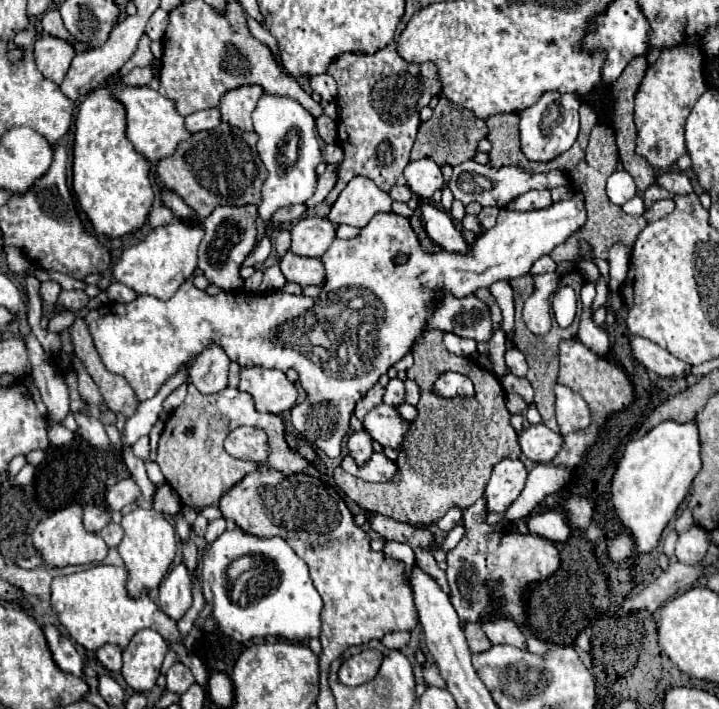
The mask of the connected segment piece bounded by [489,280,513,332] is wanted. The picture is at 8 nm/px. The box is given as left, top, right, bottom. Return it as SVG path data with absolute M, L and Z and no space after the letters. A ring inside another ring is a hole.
M501 280L489 286L489 290L495 294L495 300L503 310L503 330L511 332L513 330L513 288L511 284Z

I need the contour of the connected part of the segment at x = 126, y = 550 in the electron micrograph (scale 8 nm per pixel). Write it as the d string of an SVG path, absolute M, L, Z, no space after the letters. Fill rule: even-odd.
M137 508L129 514L125 514L121 526L125 530L125 536L117 550L125 562L125 568L129 570L127 590L129 590L129 594L137 596L141 590L157 588L161 578L167 574L167 570L177 554L177 534L175 534L173 524L163 514L159 514L155 510L143 510L143 508Z

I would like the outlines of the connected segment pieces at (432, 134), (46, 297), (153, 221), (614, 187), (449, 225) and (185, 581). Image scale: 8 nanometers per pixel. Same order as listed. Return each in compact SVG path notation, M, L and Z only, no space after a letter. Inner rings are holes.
M447 96L439 98L439 104L433 108L433 116L421 124L417 140L413 144L411 150L411 160L419 160L419 158L433 158L439 166L443 166L445 162L449 162L451 166L461 164L463 160L469 160L477 154L477 142L481 138L485 138L489 132L485 120L477 118L471 110L467 108L459 108L457 104L453 104ZM461 128L461 134L459 134ZM459 142L461 142L461 152L459 152ZM461 154L461 160L459 160Z
M41 282L41 288L39 288L39 296L43 298L43 302L51 304L51 306L57 306L59 302L59 294L61 294L61 286L57 282Z
M155 202L153 208L151 208L151 212L149 212L149 224L153 228L157 228L157 226L163 226L165 222L169 222L169 218L175 218L173 210L167 208L163 202Z
M625 170L613 172L607 178L607 188L605 190L607 190L609 200L617 206L623 206L629 198L633 198L637 194L637 186Z
M417 198L417 200L419 200L425 230L431 236L431 240L439 244L443 250L463 254L467 250L467 242L463 240L461 230L457 230L457 226L453 224L449 212L435 208L429 200L423 200L423 198Z
M185 564L175 566L159 586L159 608L173 620L181 620L193 604L191 574Z

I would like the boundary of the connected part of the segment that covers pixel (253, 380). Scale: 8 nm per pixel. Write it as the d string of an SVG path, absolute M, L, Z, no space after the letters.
M251 366L241 368L239 376L239 388L255 398L255 406L259 412L281 414L291 410L297 402L297 388L281 370Z

